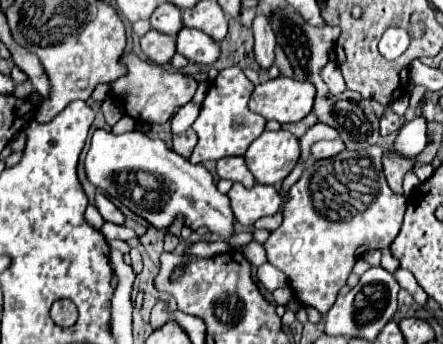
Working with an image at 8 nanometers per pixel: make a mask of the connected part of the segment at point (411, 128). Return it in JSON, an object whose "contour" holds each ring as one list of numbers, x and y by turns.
{"contour":[[415,118,399,130,399,134,391,146,391,152,397,156,403,156,403,158,417,158,427,144,425,138,427,138,425,120]]}

